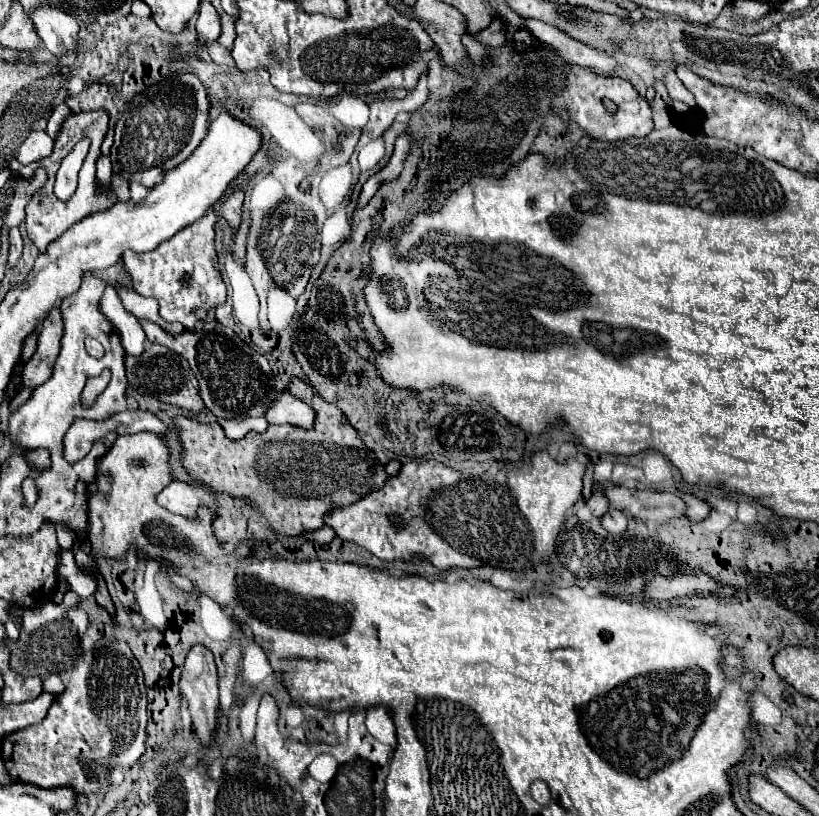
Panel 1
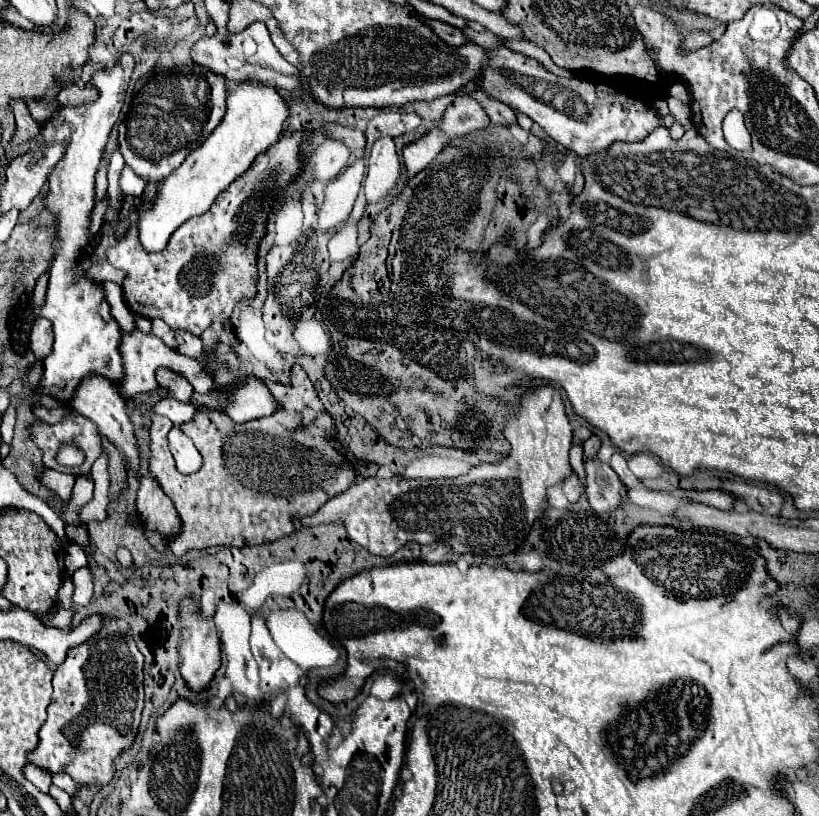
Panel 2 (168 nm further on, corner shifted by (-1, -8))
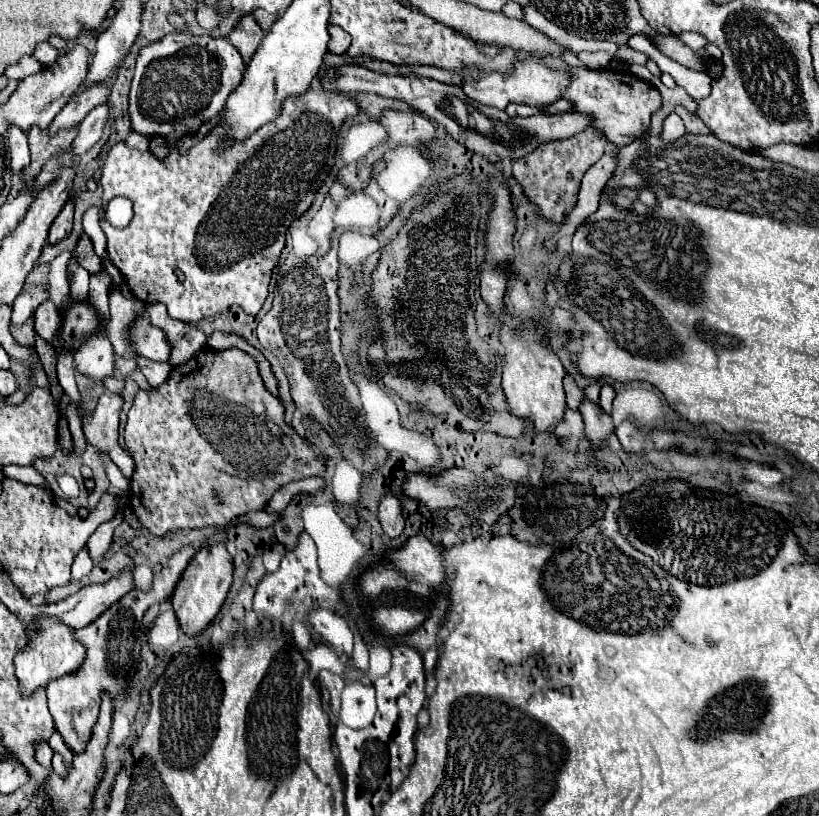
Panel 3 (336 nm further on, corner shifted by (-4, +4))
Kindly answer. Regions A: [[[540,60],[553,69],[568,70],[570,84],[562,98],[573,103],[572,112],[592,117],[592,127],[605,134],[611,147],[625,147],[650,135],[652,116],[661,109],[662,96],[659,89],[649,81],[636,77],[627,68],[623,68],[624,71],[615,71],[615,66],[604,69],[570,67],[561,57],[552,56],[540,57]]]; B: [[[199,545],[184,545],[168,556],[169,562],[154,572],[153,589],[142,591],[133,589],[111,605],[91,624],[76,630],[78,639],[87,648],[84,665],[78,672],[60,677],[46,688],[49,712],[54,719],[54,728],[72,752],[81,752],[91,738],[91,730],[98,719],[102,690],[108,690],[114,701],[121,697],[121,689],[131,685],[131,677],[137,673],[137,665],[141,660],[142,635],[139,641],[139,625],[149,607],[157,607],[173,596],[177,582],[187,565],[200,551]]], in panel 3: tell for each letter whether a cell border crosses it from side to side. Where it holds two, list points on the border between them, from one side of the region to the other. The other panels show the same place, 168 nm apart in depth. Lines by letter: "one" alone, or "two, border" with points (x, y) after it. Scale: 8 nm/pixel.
A: one
B: one

